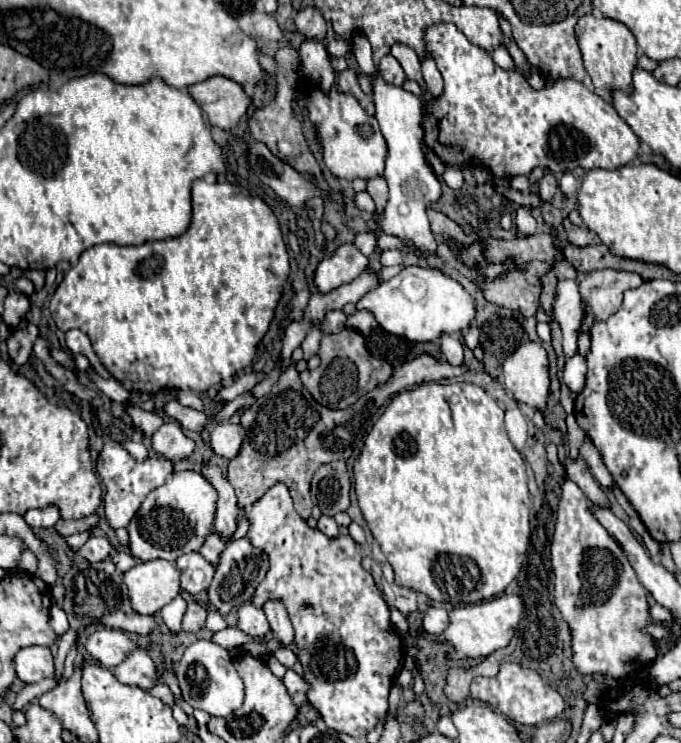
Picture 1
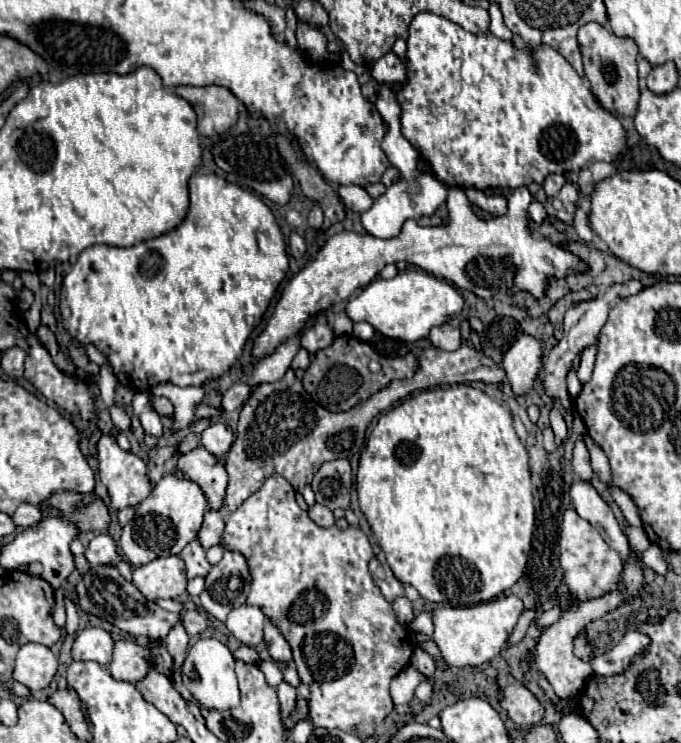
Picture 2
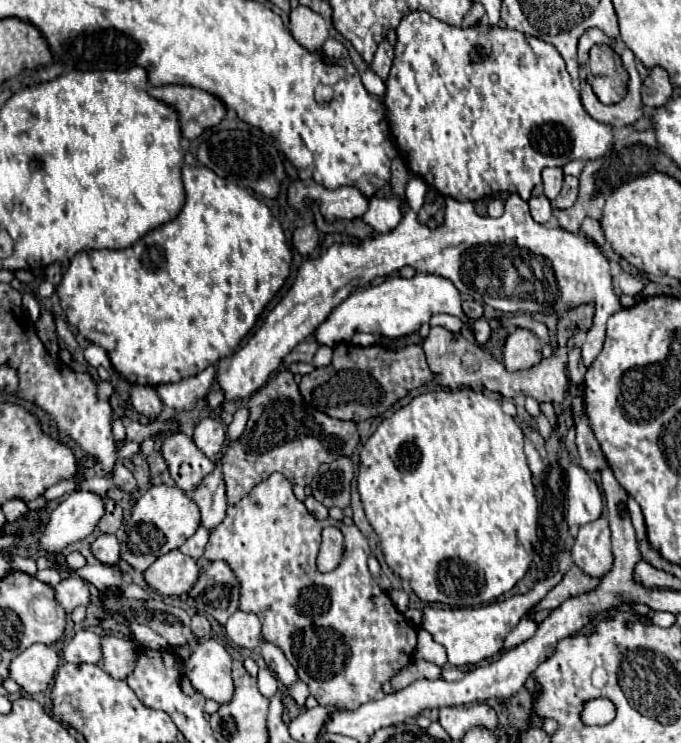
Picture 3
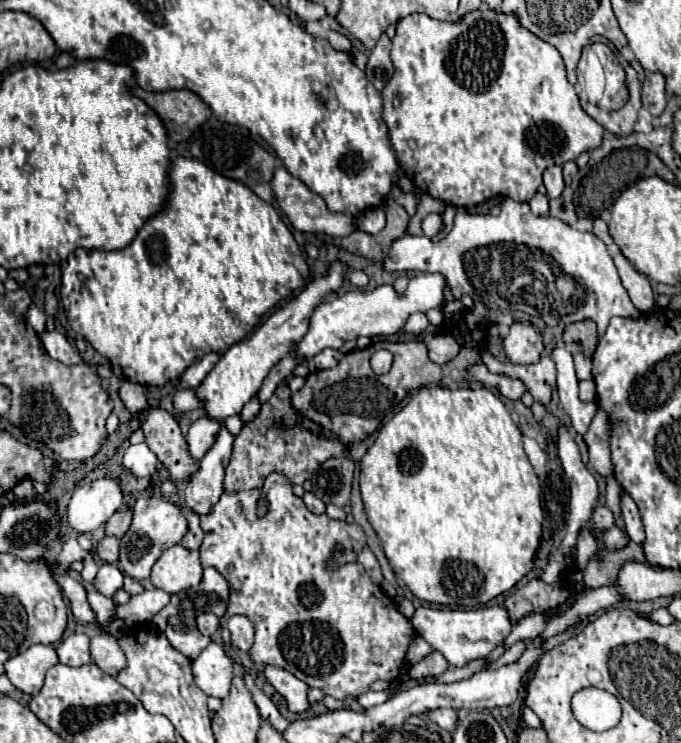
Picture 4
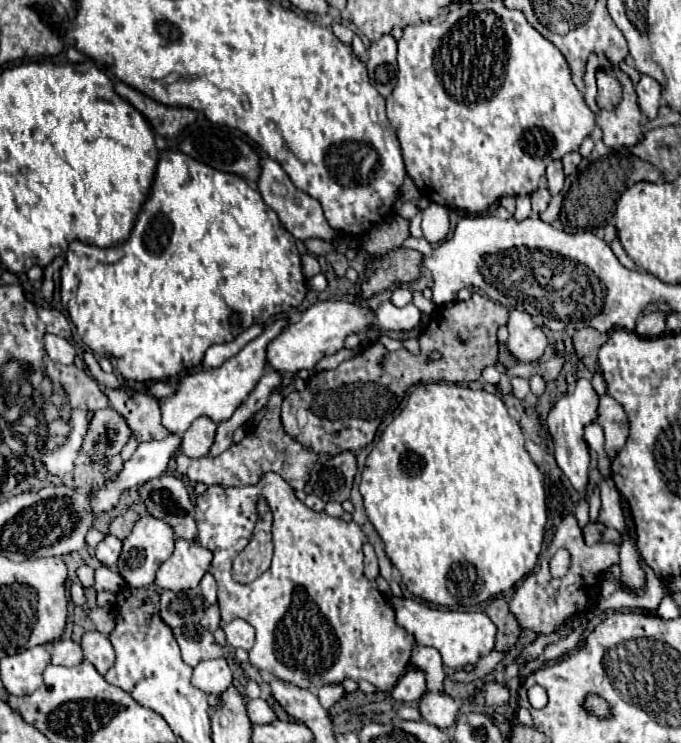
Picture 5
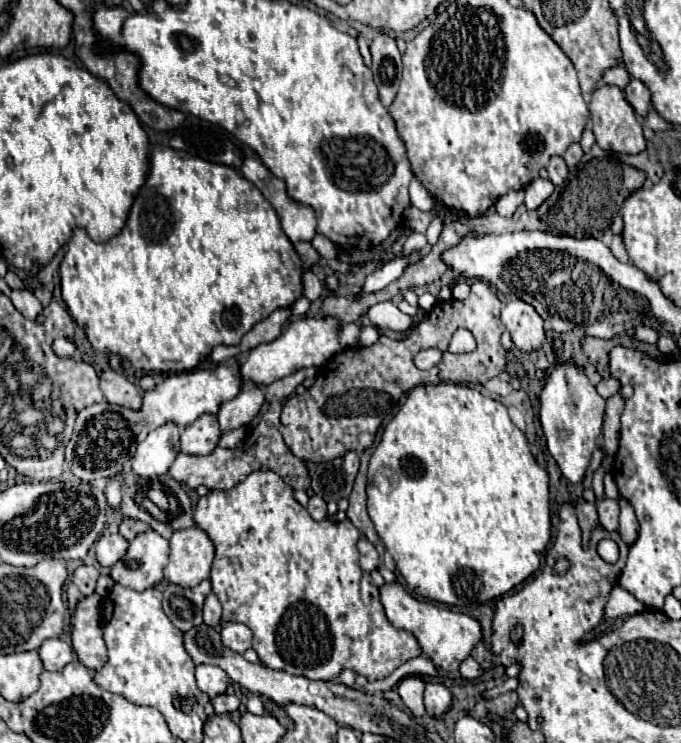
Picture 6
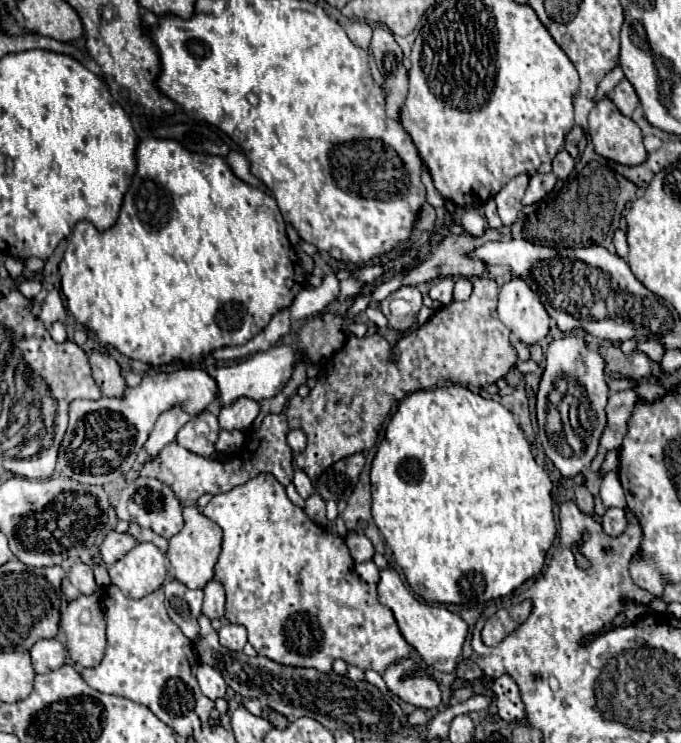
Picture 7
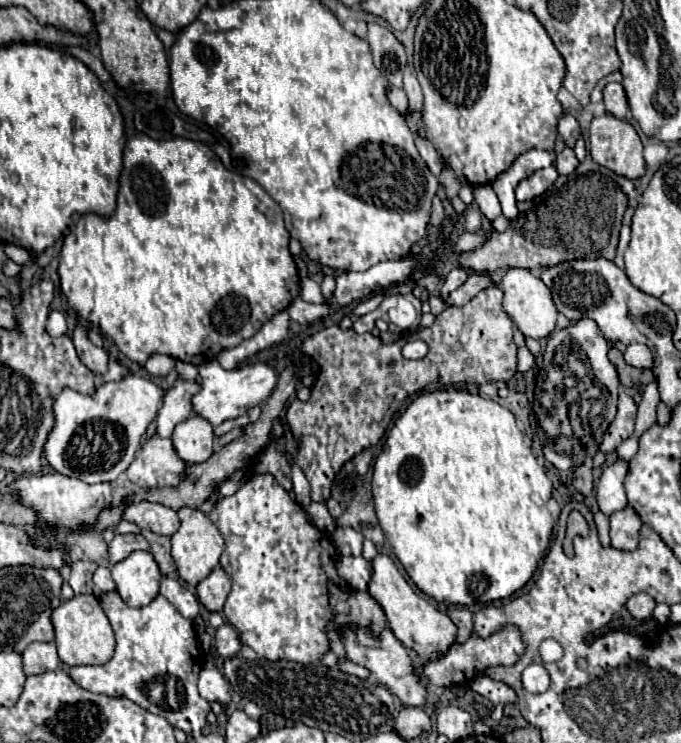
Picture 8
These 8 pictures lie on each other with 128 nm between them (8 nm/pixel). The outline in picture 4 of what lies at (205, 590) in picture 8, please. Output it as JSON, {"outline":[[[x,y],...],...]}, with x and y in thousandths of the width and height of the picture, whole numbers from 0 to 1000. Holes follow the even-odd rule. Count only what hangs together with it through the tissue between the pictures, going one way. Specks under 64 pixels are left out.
{"outline":[[[311,824],[294,826],[294,829],[288,832],[288,837],[291,837],[291,848],[294,848],[297,853],[302,853],[302,856],[311,856],[311,853],[323,845],[323,834],[320,834],[320,829],[311,826]]]}

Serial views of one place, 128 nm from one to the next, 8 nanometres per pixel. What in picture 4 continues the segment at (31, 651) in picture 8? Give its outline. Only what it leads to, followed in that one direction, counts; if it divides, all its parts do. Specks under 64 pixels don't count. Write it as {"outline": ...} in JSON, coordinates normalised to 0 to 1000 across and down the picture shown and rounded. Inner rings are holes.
{"outline":[[[106,853],[82,869],[82,880],[88,894],[120,896],[132,894],[132,859],[126,853]]]}

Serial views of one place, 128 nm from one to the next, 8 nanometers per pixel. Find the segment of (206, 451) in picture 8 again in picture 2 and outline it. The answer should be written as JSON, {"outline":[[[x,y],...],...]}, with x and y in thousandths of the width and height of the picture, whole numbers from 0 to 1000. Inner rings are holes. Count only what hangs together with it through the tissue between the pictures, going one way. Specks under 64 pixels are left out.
{"outline":[[[311,568],[297,584],[294,584],[294,595],[297,600],[311,608],[314,614],[329,614],[335,608],[335,603],[344,595],[344,584],[341,579],[329,571],[329,568]]]}

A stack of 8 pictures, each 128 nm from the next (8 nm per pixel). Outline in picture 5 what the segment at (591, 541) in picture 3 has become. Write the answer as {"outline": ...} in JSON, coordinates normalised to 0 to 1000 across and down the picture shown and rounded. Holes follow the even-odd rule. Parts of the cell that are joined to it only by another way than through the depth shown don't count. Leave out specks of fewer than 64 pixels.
{"outline":[[[884,643],[884,684],[878,697],[890,711],[913,713],[919,708],[916,689],[910,684],[910,662],[899,651],[899,643]]]}

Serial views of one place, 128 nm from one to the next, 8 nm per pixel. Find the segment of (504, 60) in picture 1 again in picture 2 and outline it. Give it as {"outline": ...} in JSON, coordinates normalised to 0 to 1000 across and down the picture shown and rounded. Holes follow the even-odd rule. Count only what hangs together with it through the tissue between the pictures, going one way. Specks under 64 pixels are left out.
{"outline":[[[720,3],[717,8],[717,19],[720,19],[720,43],[737,54],[749,54],[752,51],[752,43],[740,35],[737,30],[737,16],[734,16],[734,8],[728,3]]]}

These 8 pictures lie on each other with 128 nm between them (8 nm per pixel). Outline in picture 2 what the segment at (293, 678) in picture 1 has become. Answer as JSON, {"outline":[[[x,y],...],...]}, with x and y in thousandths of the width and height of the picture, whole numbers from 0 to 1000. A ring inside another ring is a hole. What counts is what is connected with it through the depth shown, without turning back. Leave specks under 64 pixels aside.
{"outline":[[[414,918],[405,929],[408,929],[408,945],[411,945],[411,964],[420,966],[426,961],[426,956],[432,953],[435,929],[429,923],[423,923],[420,918]]]}

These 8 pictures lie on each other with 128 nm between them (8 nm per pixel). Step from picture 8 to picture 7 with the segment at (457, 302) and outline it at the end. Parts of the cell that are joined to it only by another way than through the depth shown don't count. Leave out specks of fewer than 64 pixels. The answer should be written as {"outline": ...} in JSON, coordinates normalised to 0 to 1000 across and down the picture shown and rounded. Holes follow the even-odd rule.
{"outline":[[[673,374],[667,385],[667,404],[687,404],[693,396],[693,380],[687,374]]]}

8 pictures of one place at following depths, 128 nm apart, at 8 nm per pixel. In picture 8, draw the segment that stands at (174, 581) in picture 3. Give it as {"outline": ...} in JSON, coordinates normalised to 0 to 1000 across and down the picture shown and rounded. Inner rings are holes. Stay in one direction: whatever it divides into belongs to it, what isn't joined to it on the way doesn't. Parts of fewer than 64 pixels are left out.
{"outline":[[[270,681],[261,686],[261,697],[264,697],[264,711],[253,721],[253,751],[261,762],[264,778],[273,786],[288,789],[294,781],[300,781],[320,762],[323,746],[329,740],[329,727],[323,721],[323,713],[314,708],[314,703],[291,684]]]}

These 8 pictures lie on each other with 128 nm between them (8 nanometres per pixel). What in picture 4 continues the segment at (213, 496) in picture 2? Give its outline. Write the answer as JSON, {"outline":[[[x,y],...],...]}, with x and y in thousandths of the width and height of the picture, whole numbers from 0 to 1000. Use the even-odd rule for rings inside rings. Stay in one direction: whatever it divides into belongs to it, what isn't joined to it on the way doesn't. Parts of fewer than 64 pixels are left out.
{"outline":[[[223,546],[211,549],[203,563],[217,603],[232,614],[250,643],[256,649],[279,643],[291,633],[291,624],[279,616],[273,606],[273,592],[264,581],[261,568],[244,552]]]}

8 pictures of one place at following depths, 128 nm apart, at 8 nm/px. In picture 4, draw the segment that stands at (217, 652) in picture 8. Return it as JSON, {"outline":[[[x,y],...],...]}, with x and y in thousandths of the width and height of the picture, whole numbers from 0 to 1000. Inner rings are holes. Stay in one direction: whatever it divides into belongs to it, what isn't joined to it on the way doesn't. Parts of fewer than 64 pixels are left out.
{"outline":[[[338,829],[335,832],[335,848],[341,856],[341,869],[352,872],[352,875],[367,875],[370,864],[373,864],[373,843],[361,829]]]}

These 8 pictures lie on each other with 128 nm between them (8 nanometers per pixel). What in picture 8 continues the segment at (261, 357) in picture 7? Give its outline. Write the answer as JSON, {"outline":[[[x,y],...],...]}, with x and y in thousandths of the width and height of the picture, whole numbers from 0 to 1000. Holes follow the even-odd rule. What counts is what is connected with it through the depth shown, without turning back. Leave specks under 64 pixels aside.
{"outline":[[[317,485],[302,486],[291,493],[291,502],[297,513],[297,525],[282,536],[282,552],[291,560],[302,563],[311,573],[349,563],[361,557],[370,546],[379,546],[388,538],[394,538],[408,511],[405,501],[391,490],[367,490],[347,498],[329,498]]]}

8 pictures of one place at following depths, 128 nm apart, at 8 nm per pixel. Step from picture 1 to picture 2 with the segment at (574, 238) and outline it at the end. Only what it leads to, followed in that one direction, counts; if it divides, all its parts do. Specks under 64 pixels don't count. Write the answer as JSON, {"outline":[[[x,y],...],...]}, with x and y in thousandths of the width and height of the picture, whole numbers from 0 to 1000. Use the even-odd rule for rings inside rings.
{"outline":[[[831,245],[825,250],[825,256],[822,256],[819,264],[803,266],[800,272],[802,283],[808,291],[816,291],[819,296],[825,296],[831,301],[840,301],[846,269],[849,269],[849,258],[846,258],[843,248],[840,245]]]}

